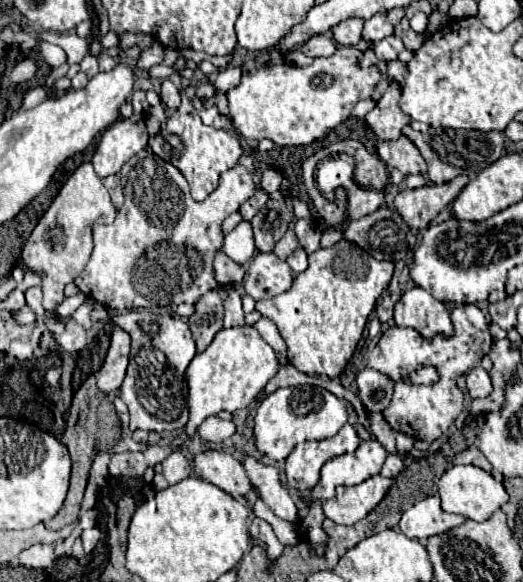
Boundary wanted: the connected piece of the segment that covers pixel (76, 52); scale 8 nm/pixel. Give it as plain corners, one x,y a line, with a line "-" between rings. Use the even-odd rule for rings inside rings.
27,25
27,33
29,35
39,35
47,43
53,43
53,45
63,47
65,53
67,53
67,63
81,63
83,57
89,53
89,41
83,39
83,37
79,37
79,35
75,35
75,33
65,33
65,35
39,33
31,25

